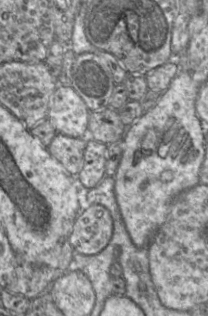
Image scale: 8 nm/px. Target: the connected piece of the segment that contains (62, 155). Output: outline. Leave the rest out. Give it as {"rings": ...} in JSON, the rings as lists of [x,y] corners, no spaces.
{"rings":[[[56,134],[47,150],[73,176],[77,176],[83,167],[87,138],[74,138]]]}

